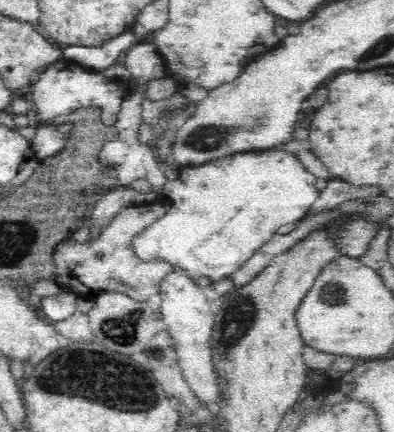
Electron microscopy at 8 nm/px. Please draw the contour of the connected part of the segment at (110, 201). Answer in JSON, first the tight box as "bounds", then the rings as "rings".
{"bounds":[86,186,158,238],"rings":[[[128,186],[106,188],[106,192],[98,198],[98,202],[96,202],[96,206],[94,206],[86,223],[86,226],[90,228],[90,238],[96,238],[101,228],[105,227],[122,210],[122,207],[154,203],[157,199],[158,195],[154,192],[140,194]]]}

